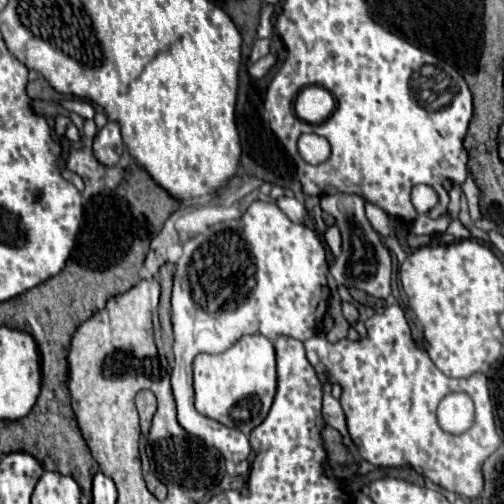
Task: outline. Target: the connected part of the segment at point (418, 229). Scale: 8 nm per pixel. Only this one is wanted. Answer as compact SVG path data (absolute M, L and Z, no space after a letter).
M441 216L441 218L437 218L437 220L417 218L417 220L411 224L411 230L413 230L415 234L433 236L433 234L443 234L447 226L449 226L449 218L447 218L447 216Z

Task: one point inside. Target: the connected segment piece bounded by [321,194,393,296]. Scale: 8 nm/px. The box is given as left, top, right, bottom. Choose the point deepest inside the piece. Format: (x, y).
(365, 263)

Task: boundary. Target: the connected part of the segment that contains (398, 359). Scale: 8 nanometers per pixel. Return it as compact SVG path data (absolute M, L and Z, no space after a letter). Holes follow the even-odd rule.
M397 304L385 308L381 316L369 318L365 328L367 336L359 340L345 338L331 344L323 334L315 334L303 342L307 360L315 368L321 384L341 386L347 430L361 458L381 468L415 468L445 490L467 496L469 500L479 498L483 490L481 466L501 444L495 432L487 378L483 374L473 374L467 380L445 376L431 362L429 354L417 348L405 314ZM449 392L477 392L471 396L475 402L475 424L459 436L443 432L435 418L437 404Z

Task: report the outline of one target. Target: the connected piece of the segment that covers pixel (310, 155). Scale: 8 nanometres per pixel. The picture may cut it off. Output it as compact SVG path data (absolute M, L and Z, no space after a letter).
M303 134L299 138L299 154L309 164L321 164L329 158L331 148L323 136L317 134Z

